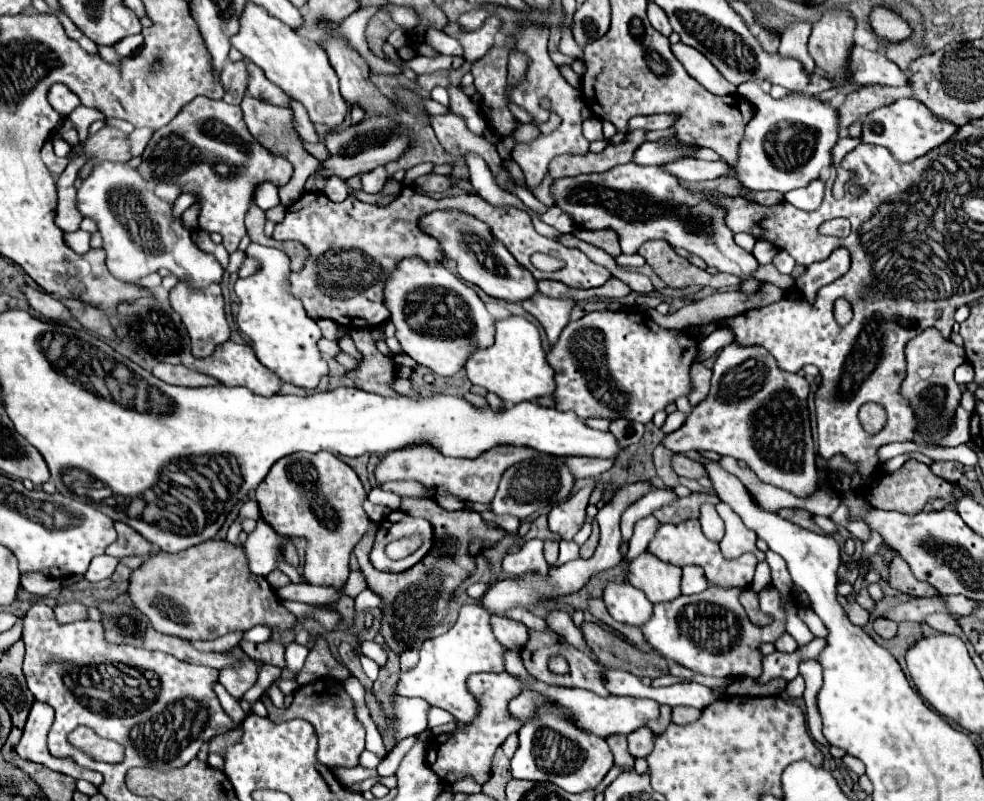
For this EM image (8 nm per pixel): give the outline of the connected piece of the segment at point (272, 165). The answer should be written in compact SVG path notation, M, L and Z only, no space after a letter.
M196 97L194 103L184 105L172 123L158 129L144 149L142 159L138 171L144 173L144 179L152 177L154 181L184 183L184 191L198 193L198 201L202 203L198 217L200 229L220 233L228 253L236 251L246 233L244 215L254 199L256 185L272 181L280 187L292 177L292 165L284 157L272 155L252 137L240 107L208 97Z

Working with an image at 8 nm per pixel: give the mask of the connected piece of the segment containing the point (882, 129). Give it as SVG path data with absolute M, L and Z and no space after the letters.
M902 97L902 99L894 101L892 105L870 111L862 119L860 141L872 143L872 145L884 145L892 151L892 155L896 155L896 159L906 163L906 161L918 159L920 155L926 155L932 147L938 147L940 143L948 141L948 137L952 137L954 131L956 131L956 125L932 119L932 115L928 115L928 111L922 103L918 103L912 97Z

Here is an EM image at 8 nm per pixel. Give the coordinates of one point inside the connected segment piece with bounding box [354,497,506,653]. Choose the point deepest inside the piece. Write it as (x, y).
(417, 599)

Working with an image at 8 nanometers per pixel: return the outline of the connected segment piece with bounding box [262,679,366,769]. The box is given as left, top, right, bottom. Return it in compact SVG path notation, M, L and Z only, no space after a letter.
M318 679L316 683L304 685L296 691L294 701L288 709L276 709L270 705L268 697L262 697L270 711L270 719L274 721L288 721L288 719L306 719L316 735L318 735L318 761L326 767L342 767L342 755L348 755L348 751L360 751L360 745L364 741L364 727L354 715L354 703L350 695L344 691L342 683L336 683L334 679Z

